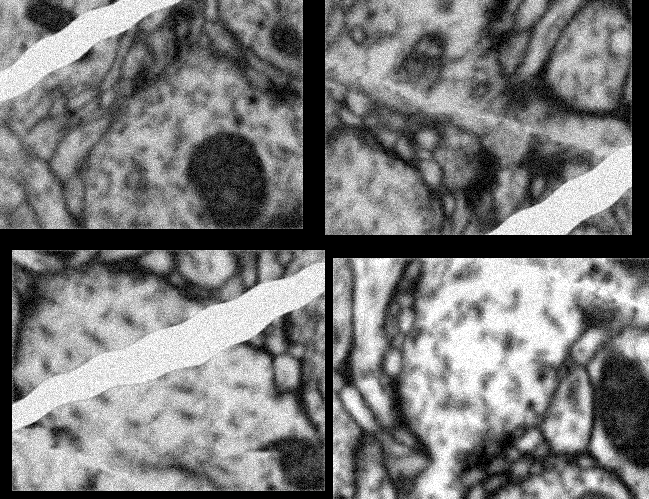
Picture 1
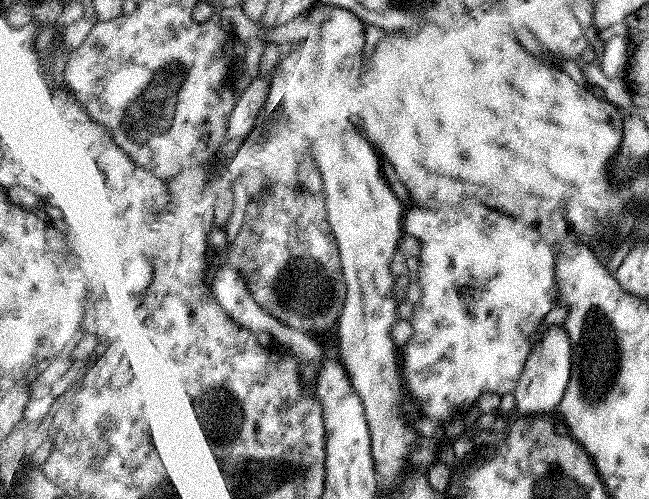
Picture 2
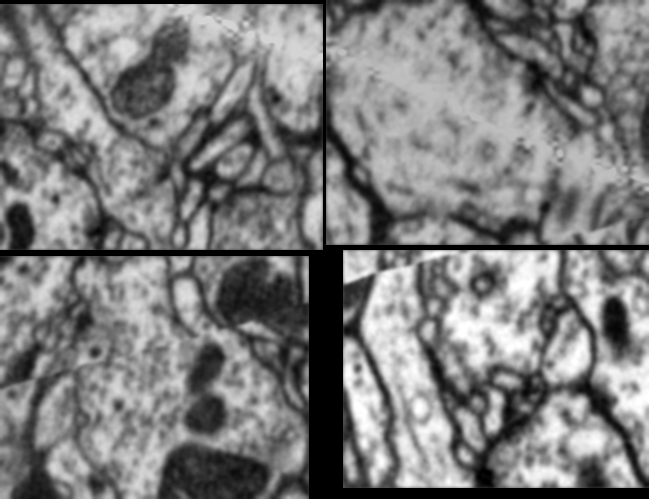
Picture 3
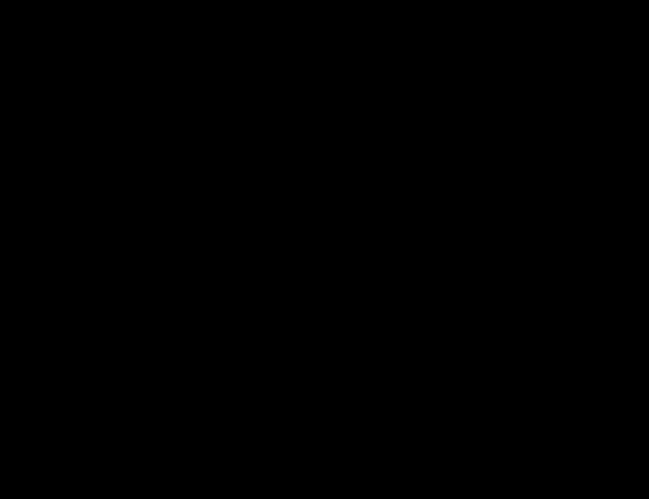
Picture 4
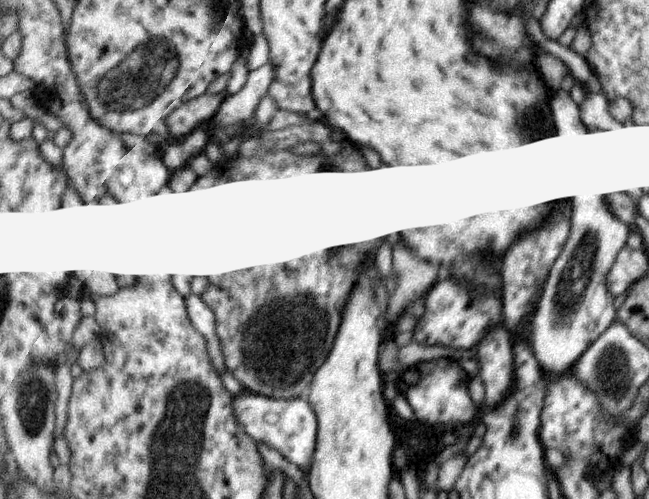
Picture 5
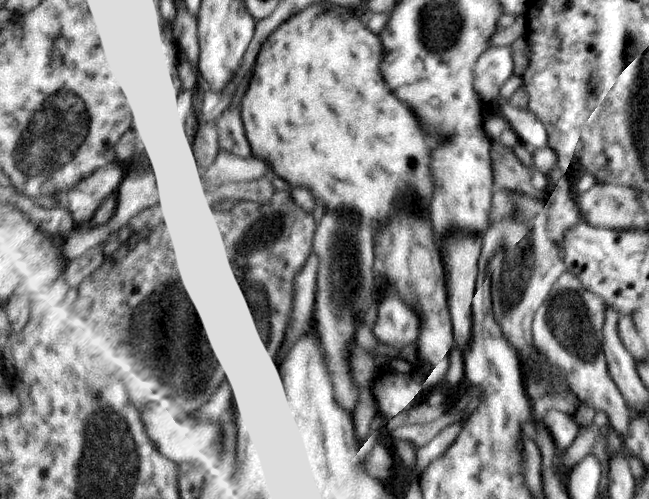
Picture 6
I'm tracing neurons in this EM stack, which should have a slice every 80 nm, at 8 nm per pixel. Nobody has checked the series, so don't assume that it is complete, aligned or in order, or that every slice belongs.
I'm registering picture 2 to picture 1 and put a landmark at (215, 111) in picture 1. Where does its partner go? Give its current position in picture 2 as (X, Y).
(213, 361)

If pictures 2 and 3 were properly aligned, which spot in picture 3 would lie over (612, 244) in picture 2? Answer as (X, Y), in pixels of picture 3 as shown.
(612, 240)

